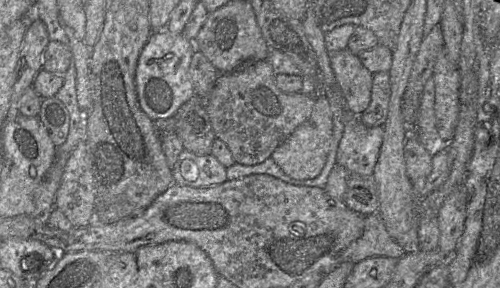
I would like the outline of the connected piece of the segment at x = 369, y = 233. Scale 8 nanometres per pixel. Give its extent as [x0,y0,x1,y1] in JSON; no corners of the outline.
[342,212,403,262]

